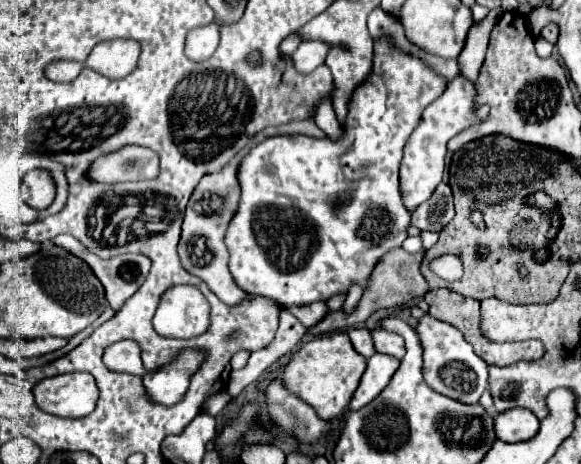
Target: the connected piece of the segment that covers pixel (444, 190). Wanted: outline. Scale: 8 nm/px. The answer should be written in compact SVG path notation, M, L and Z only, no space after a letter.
M441 183L435 189L435 193L431 195L431 199L421 203L413 211L411 225L419 227L421 231L437 231L439 233L443 227L447 227L451 223L453 217L455 217L455 209L453 209L451 189L447 183Z

